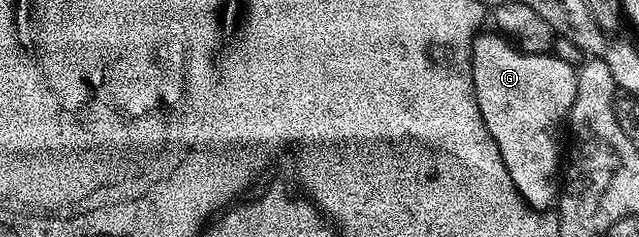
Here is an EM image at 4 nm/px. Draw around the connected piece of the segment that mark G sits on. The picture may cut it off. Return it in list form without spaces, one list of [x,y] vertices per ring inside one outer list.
[[[477,35],[472,42],[472,81],[474,94],[478,98],[478,110],[482,110],[482,122],[486,122],[486,130],[490,130],[490,138],[494,138],[498,154],[502,154],[502,162],[506,162],[506,170],[510,170],[510,178],[520,197],[534,210],[549,211],[558,200],[558,177],[562,172],[560,127],[565,127],[576,97],[577,69],[554,54],[535,56],[521,52],[503,35],[484,35]]]

